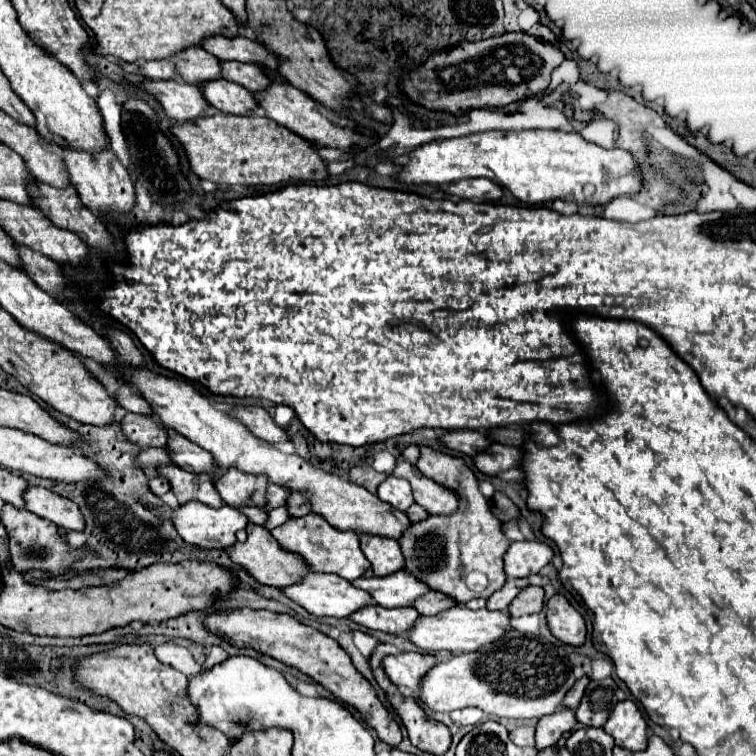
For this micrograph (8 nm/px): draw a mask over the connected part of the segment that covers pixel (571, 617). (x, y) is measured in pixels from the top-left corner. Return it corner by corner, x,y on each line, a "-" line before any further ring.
555,594
547,602
547,624
551,634
563,644
581,646
587,636
587,626
583,616
569,604
563,594

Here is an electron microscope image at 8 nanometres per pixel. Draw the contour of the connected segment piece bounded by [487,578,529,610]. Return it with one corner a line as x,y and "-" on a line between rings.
509,578
505,582
505,586
501,590
497,590
487,600
487,608
491,608
491,610
505,610
511,604
511,600
519,594
519,590
523,590
525,586
529,586
527,578

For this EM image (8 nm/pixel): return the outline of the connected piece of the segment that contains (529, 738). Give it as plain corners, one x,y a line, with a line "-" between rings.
517,726
509,732
509,738
515,740
517,746
535,746
535,728
533,726

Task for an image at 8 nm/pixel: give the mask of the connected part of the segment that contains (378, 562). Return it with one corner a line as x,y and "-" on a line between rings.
361,534
361,548
371,562
375,576
389,576
403,568
403,552
397,540

